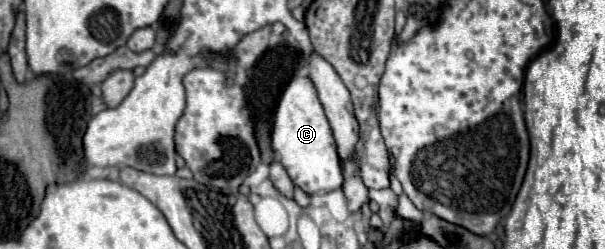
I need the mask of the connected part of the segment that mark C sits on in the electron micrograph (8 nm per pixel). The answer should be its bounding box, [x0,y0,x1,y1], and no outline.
[272,76,344,196]

